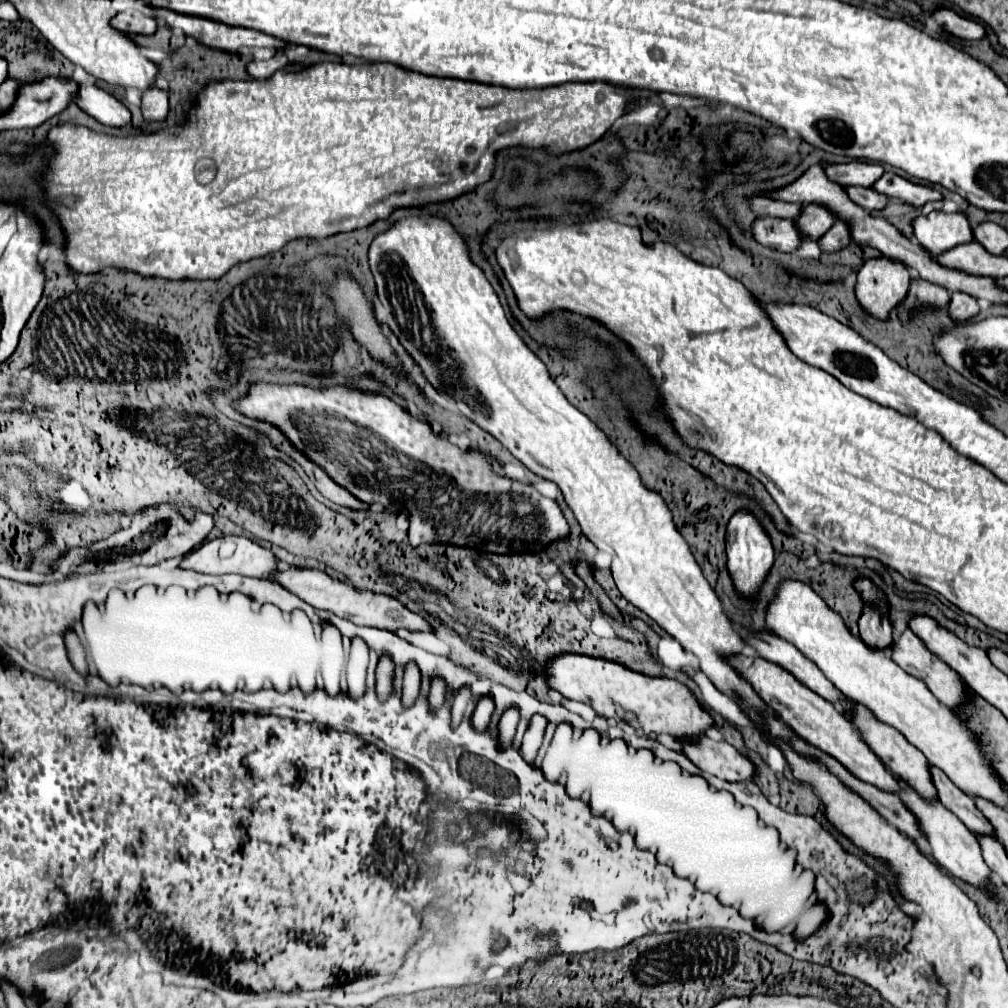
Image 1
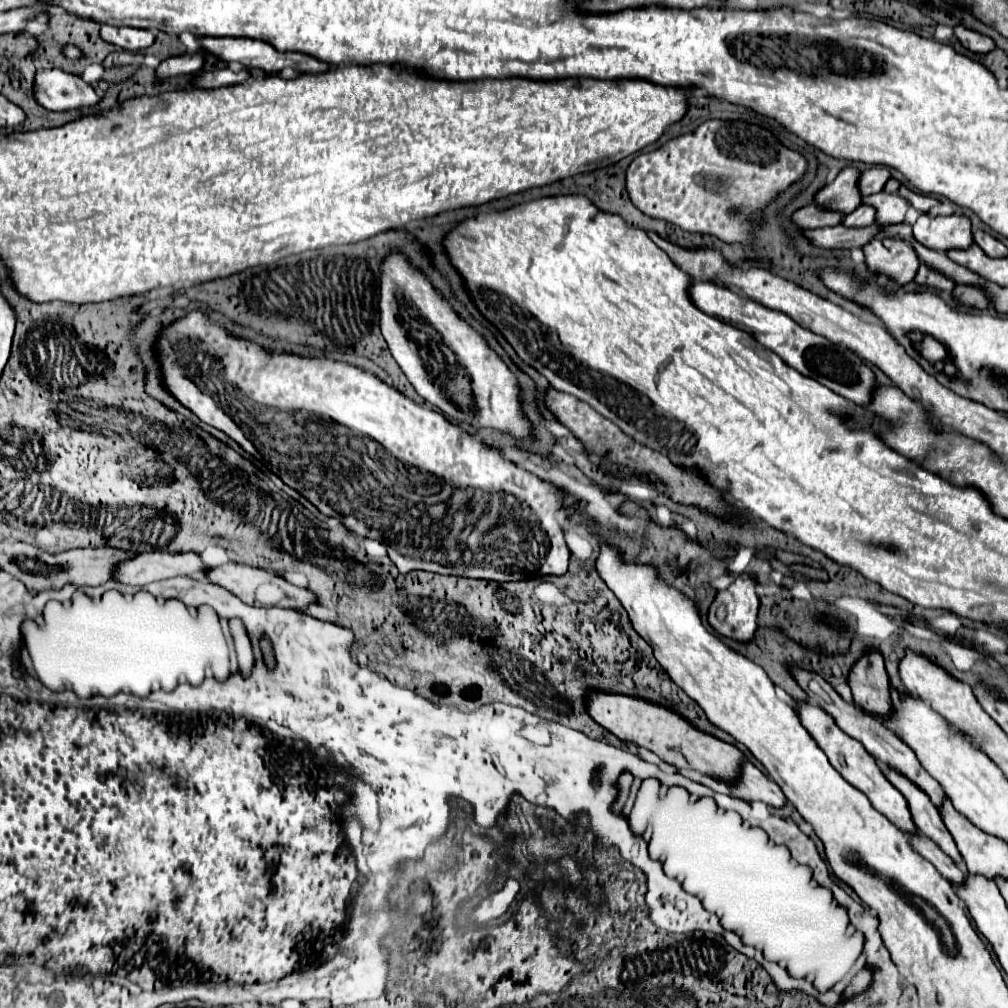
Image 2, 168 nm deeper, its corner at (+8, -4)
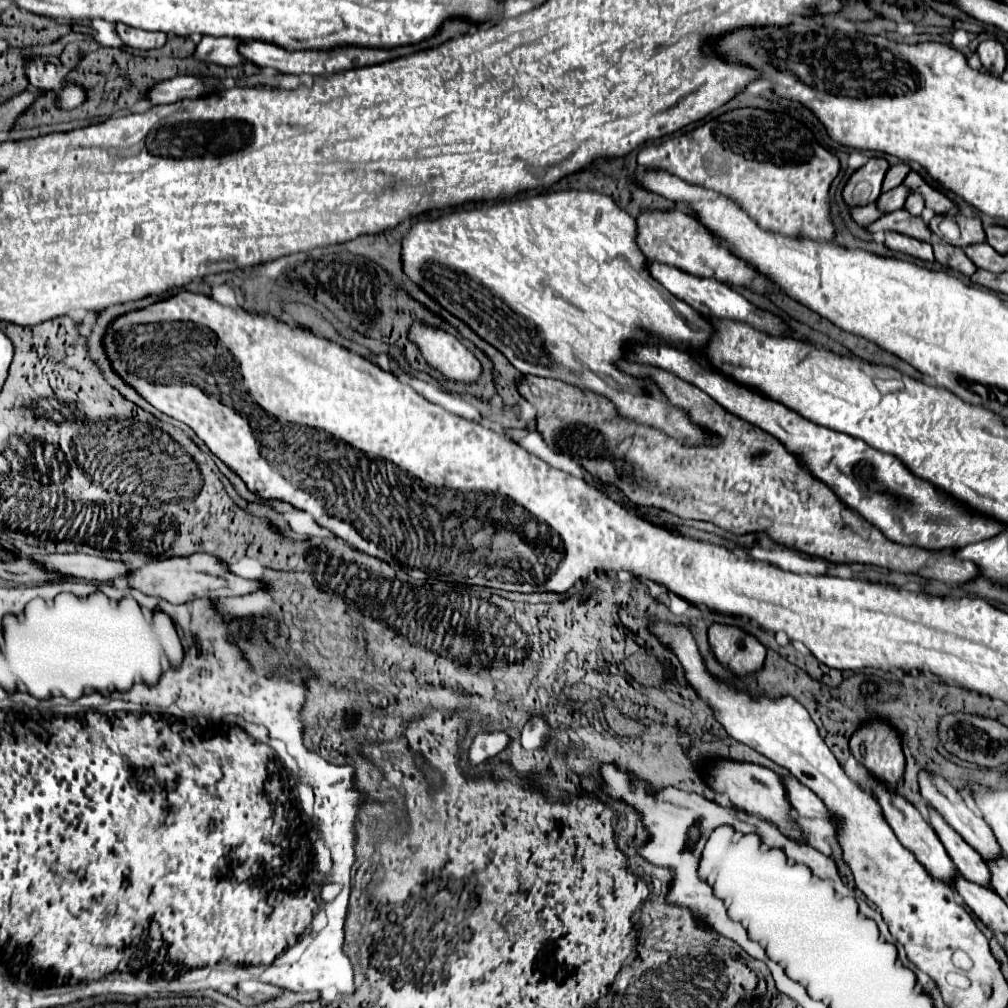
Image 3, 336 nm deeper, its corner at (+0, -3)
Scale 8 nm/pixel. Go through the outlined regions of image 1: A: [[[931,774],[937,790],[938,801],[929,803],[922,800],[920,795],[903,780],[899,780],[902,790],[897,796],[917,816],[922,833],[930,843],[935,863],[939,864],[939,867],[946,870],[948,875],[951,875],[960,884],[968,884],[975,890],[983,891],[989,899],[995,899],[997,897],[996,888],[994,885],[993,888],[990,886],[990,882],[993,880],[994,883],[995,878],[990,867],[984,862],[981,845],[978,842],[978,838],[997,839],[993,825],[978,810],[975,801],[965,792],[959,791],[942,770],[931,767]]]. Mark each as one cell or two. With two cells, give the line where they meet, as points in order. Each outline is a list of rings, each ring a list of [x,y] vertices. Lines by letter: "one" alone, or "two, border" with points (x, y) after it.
A: two, border (938, 801), (958, 818), (978, 837)

